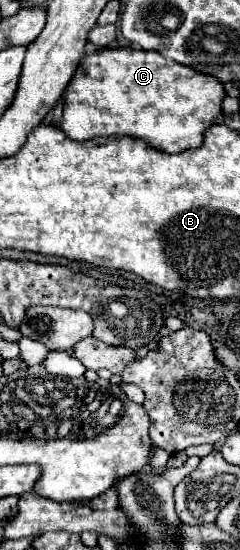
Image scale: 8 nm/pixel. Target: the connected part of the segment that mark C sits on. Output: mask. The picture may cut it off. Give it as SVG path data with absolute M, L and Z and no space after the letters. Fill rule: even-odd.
M104 47L94 51L92 55L84 55L72 81L68 83L62 95L64 115L60 121L60 129L74 141L130 135L140 137L166 153L180 153L202 143L204 131L222 115L220 103L224 95L224 85L216 77L188 69L172 59L162 57L156 51L144 51L140 47Z

